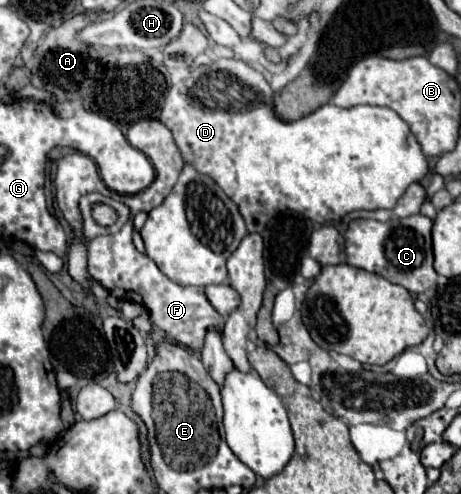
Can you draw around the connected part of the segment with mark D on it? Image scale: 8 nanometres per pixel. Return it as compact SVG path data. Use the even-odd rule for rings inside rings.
M222 58L222 60L218 60L210 66L200 66L186 80L174 84L168 90L168 96L164 100L164 106L162 106L162 112L160 112L160 122L164 126L168 126L170 132L174 134L174 140L176 140L180 152L182 152L184 162L190 162L200 174L208 174L240 206L240 214L244 216L244 220L248 224L249 233L264 233L268 222L287 210L296 210L296 212L304 214L306 218L310 218L318 224L324 224L324 222L338 222L340 218L344 218L344 214L350 214L354 210L392 208L392 206L396 206L396 202L400 200L400 196L404 194L404 190L412 182L424 180L424 176L430 172L428 158L420 150L420 144L416 144L416 140L410 132L410 126L392 108L386 108L386 106L352 106L348 110L348 108L338 108L338 106L326 104L326 106L318 108L316 112L312 112L306 118L300 118L296 122L282 122L272 110L272 90L268 86L268 82L264 80L264 76L260 72L256 72L254 68L250 68L248 64L240 62L240 60Z

